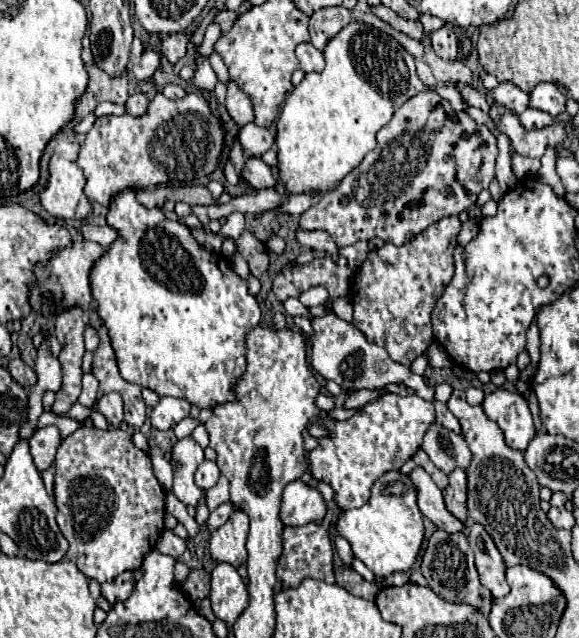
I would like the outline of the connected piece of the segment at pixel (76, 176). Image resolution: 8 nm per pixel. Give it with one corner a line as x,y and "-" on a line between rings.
71,138
55,147
47,185
39,193
43,209
55,219
73,219
77,211
85,219
91,213
91,205
83,195
83,171
76,163
79,147
67,147
70,142

